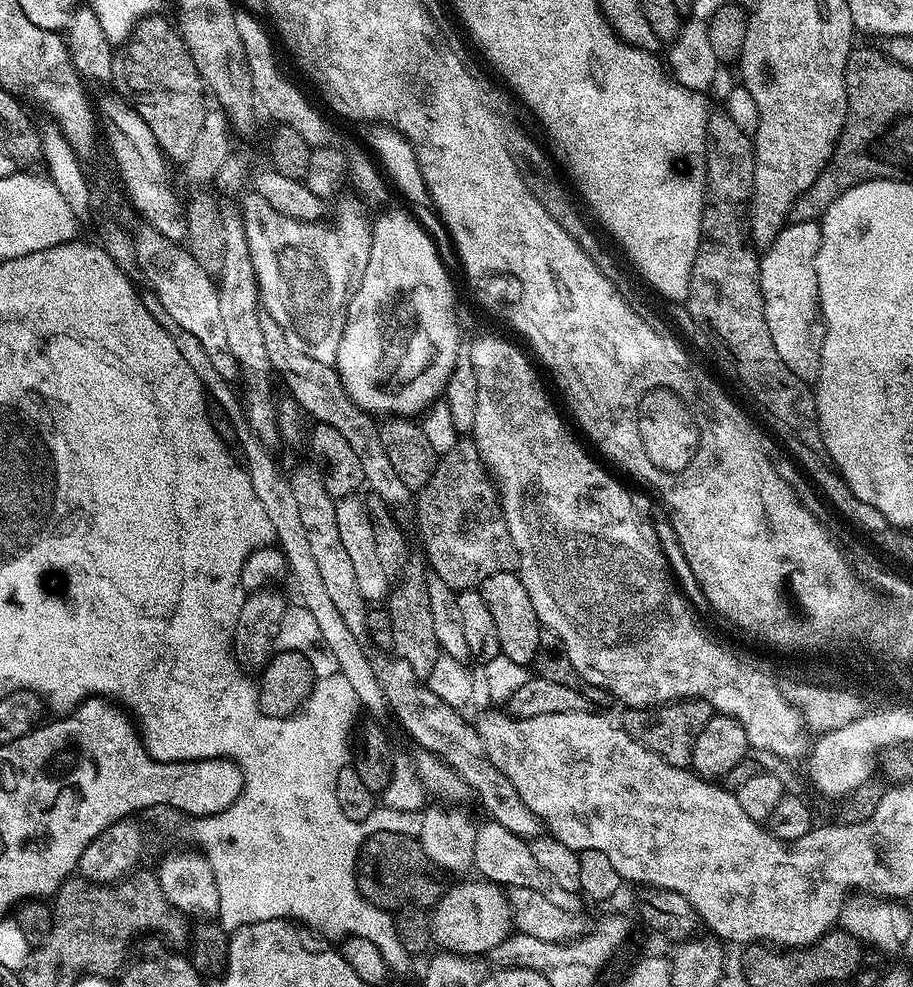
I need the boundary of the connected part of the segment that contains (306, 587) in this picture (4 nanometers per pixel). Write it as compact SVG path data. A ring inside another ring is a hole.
M146 292L141 295L141 300L149 310L150 316L170 338L174 340L174 346L180 351L182 358L189 363L190 370L197 374L199 380L204 385L205 391L209 397L216 403L220 404L219 408L223 415L228 417L234 424L235 441L241 444L244 456L242 455L244 465L250 474L250 480L253 483L254 494L262 500L266 514L270 516L270 522L274 525L276 532L277 545L285 558L286 565L286 586L284 592L288 602L293 607L304 607L313 614L317 625L321 627L322 638L330 647L338 659L338 666L343 677L348 679L349 685L353 687L354 693L357 694L361 707L365 713L371 715L371 719L382 722L389 717L390 709L388 707L388 699L382 692L382 686L378 683L378 678L375 677L374 668L369 662L367 649L363 641L354 637L350 629L347 628L346 622L342 619L342 614L335 609L334 602L327 594L326 585L323 584L322 574L319 573L319 567L315 563L314 554L311 553L310 541L307 540L307 531L303 525L302 518L299 517L299 507L295 502L294 492L289 479L282 476L273 456L269 449L266 449L258 442L253 431L250 430L250 424L246 422L244 417L243 403L232 387L231 381L222 378L222 374L218 373L211 363L211 359L207 356L206 350L202 347L202 342L191 334L190 330L186 330L179 325L177 321L167 312L166 306L162 305L161 299L156 293Z

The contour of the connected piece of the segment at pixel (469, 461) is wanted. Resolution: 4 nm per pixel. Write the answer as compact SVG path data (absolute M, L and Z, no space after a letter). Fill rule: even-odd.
M460 438L452 450L437 459L430 482L426 482L426 486L419 489L415 497L415 508L416 528L420 531L420 540L428 554L431 571L442 578L446 586L457 590L472 590L490 578L490 574L516 572L519 569L520 555L514 546L514 538L510 538L508 523L500 508L500 493L484 463L480 461L480 451L471 439Z

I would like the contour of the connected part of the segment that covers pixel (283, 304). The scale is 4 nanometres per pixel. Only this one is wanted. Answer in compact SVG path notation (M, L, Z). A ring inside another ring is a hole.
M249 194L244 200L244 212L242 211L242 219L244 221L244 229L246 230L246 242L250 246L250 258L254 262L254 274L256 281L260 287L260 301L263 311L268 312L274 322L278 322L278 326L282 326L282 330L286 330L286 338L290 342L290 346L294 346L294 350L299 350L302 354L315 358L318 362L326 362L335 365L338 358L338 345L342 343L342 330L346 326L346 314L348 307L352 301L352 296L362 282L362 274L366 274L366 262L370 262L370 242L372 241L373 221L364 217L361 201L344 200L340 204L340 209L336 212L332 224L324 224L325 222L317 222L315 220L295 220L294 218L286 218L282 214L278 214L278 210L274 210L274 206L270 206L270 202L266 202L266 198Z

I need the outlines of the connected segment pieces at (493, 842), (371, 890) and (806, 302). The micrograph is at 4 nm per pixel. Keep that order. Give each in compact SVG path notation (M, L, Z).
M485 822L477 827L474 838L474 868L475 871L480 871L477 873L489 884L538 890L538 894L546 894L546 898L550 898L554 906L562 906L562 910L573 914L579 913L581 897L570 890L562 890L562 886L558 886L554 878L550 878L550 874L546 874L546 870L538 866L531 843L525 837L516 836L510 830L506 830L506 826Z
M403 830L374 833L358 849L356 857L360 859L360 888L378 904L395 904L404 896L418 892L422 902L435 906L446 891L445 873L426 858L419 839Z
M817 221L787 223L760 256L760 289L764 299L766 326L774 338L782 362L798 374L798 378L815 381L820 374L822 346L826 321L820 311L816 255L820 245L820 225Z

